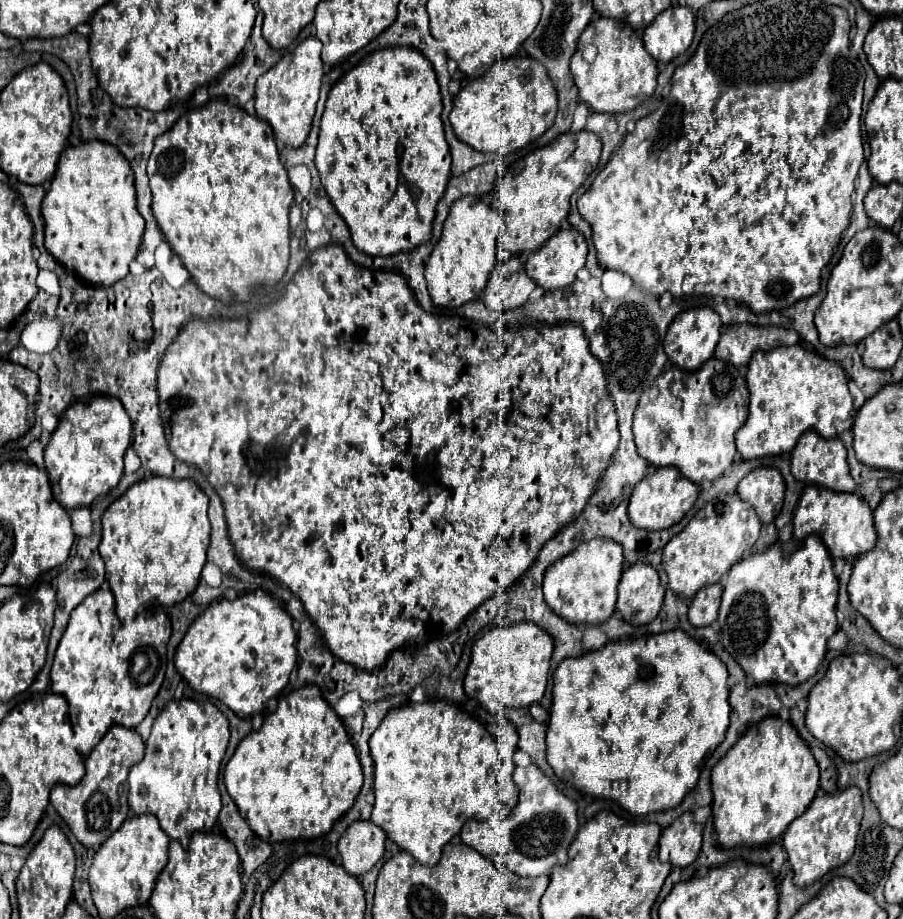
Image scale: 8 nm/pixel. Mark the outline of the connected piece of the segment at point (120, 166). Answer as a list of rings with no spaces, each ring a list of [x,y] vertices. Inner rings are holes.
[[[101,140],[67,146],[61,152],[41,212],[45,218],[45,248],[61,266],[103,288],[129,274],[129,264],[139,252],[145,220],[135,204],[133,170],[115,146]]]

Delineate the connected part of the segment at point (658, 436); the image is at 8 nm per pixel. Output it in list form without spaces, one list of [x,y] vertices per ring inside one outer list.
[[[711,358],[695,372],[671,366],[639,398],[633,416],[637,454],[657,468],[675,466],[695,484],[711,482],[731,468],[737,454],[735,432],[745,424],[747,416],[747,382],[729,362]]]

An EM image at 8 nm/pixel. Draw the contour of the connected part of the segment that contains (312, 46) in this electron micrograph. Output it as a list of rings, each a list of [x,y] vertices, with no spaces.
[[[317,38],[303,40],[293,52],[285,54],[273,70],[263,74],[257,80],[255,90],[255,108],[257,116],[271,124],[275,132],[275,140],[293,148],[299,148],[311,130],[311,120],[315,114],[315,106],[319,100],[319,88],[323,80],[323,62],[321,62],[323,44]]]

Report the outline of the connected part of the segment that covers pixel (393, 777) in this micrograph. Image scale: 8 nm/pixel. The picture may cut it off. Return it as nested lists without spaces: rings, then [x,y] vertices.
[[[425,700],[425,702],[419,702],[419,704],[407,704],[407,706],[401,706],[401,708],[395,708],[391,710],[385,720],[381,722],[381,726],[375,730],[375,734],[371,736],[371,754],[373,754],[373,766],[375,766],[375,784],[373,784],[373,792],[375,792],[375,804],[373,804],[373,814],[371,814],[371,822],[381,826],[385,830],[385,834],[401,848],[401,850],[407,850],[411,856],[415,856],[421,864],[427,864],[427,866],[435,866],[441,858],[441,850],[443,846],[455,836],[461,832],[463,824],[467,820],[479,820],[479,822],[487,822],[491,828],[493,828],[493,850],[495,850],[495,840],[497,840],[497,834],[495,834],[495,826],[501,824],[505,818],[502,818],[502,810],[498,813],[495,812],[497,808],[497,762],[499,762],[499,750],[495,748],[495,740],[491,734],[487,734],[485,726],[479,724],[475,718],[471,718],[467,712],[459,710],[455,704],[449,704],[447,700]]]

